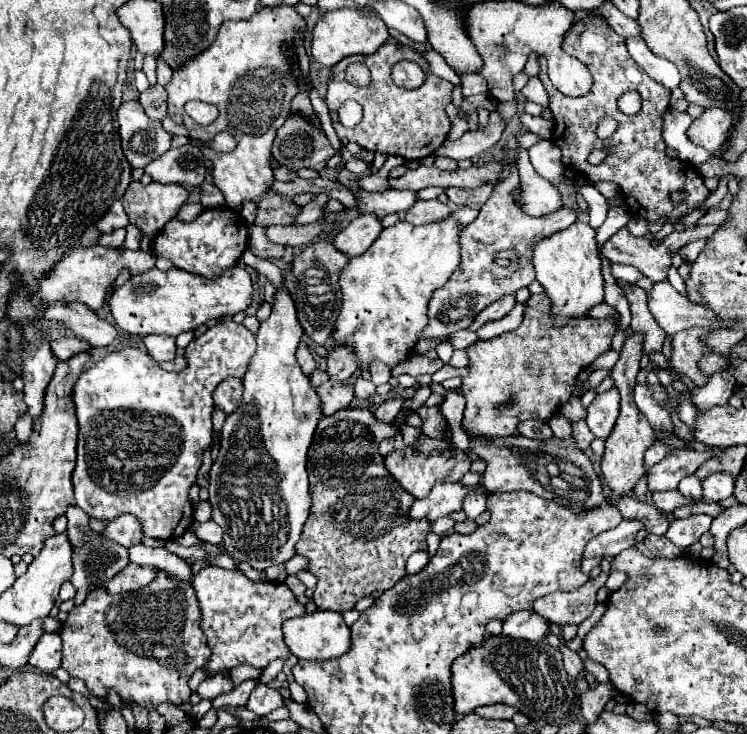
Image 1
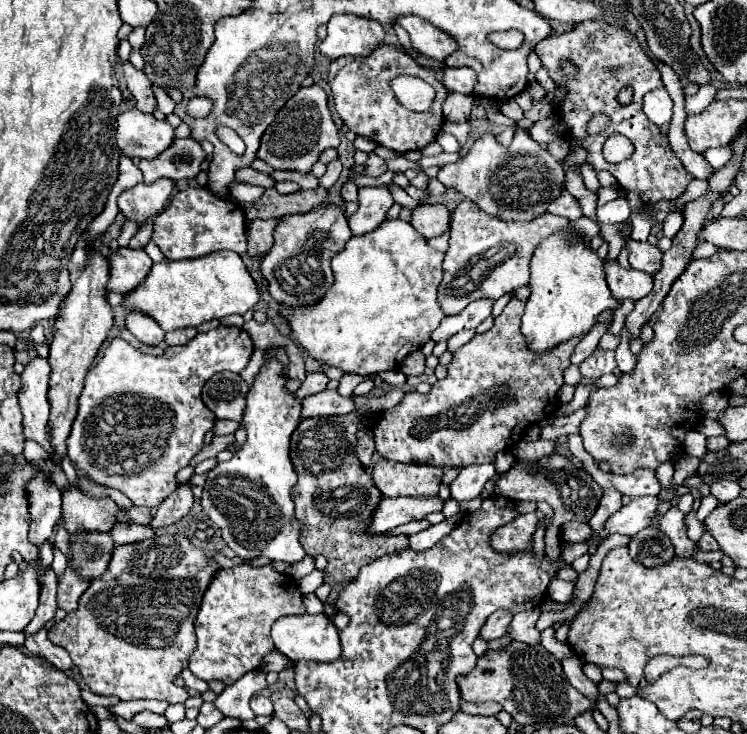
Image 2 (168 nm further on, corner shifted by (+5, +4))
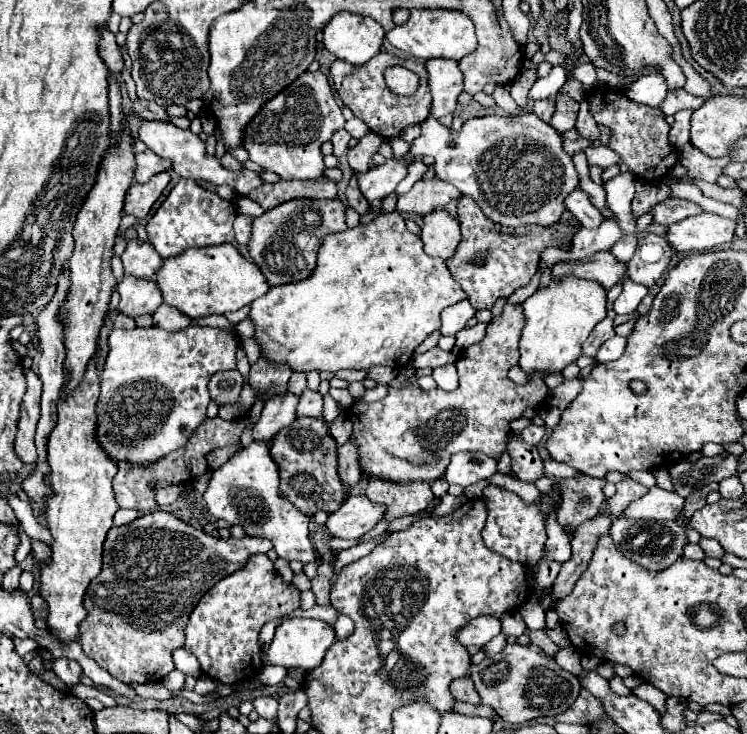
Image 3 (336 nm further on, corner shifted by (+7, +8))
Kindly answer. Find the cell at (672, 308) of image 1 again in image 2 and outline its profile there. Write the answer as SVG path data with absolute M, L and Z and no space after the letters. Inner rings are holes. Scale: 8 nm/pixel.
M604 262L604 272L614 298L636 302L652 292L652 274L640 270L624 270L618 266L618 262Z

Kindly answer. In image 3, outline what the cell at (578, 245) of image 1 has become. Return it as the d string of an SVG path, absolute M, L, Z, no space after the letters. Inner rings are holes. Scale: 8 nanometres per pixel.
M566 278L550 282L548 288L532 294L524 304L526 326L520 338L520 362L518 366L526 372L562 374L562 370L582 356L582 344L590 336L594 324L606 316L606 292L598 282Z

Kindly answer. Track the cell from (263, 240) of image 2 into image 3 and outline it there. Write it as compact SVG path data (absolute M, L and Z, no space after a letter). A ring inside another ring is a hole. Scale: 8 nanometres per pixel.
M238 214L234 220L234 238L238 244L248 244L250 240L250 224L252 218L246 214Z

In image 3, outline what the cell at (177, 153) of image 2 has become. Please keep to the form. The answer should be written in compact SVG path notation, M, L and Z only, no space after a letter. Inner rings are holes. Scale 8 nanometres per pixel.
M146 150L144 154L136 154L136 172L134 172L134 178L136 182L148 182L154 174L160 174L160 172L166 172L170 170L170 160L166 158L160 158L158 154Z

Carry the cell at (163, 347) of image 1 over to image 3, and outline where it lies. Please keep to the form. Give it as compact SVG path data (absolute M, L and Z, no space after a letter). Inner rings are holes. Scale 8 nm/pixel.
M124 274L116 290L120 294L120 312L130 318L140 314L154 314L154 310L162 304L162 292L152 278Z

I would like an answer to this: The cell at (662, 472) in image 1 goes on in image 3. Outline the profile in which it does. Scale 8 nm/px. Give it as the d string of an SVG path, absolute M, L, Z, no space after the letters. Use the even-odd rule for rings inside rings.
M626 478L624 482L620 482L620 484L616 486L616 494L606 500L606 508L610 510L610 516L618 518L618 516L624 512L624 508L628 508L630 502L642 498L646 492L648 492L646 486L642 486L642 484L634 482L634 480L630 480L630 478Z

